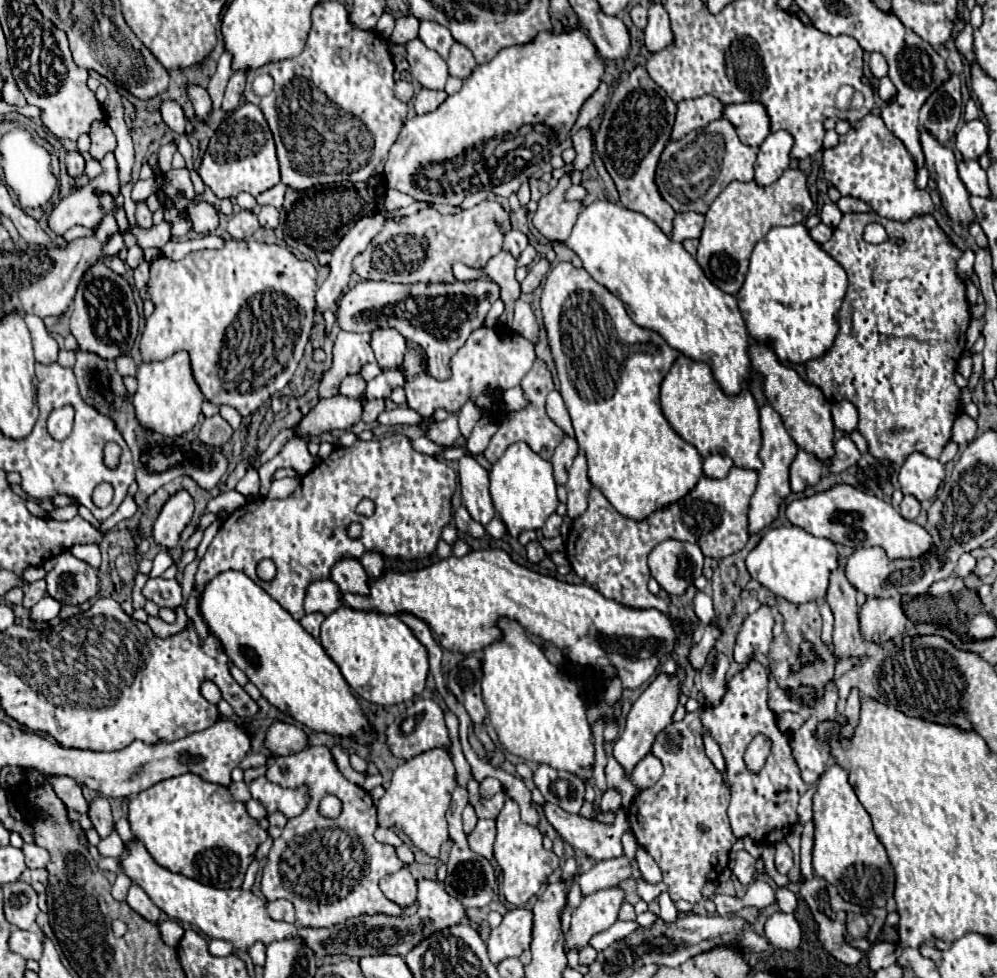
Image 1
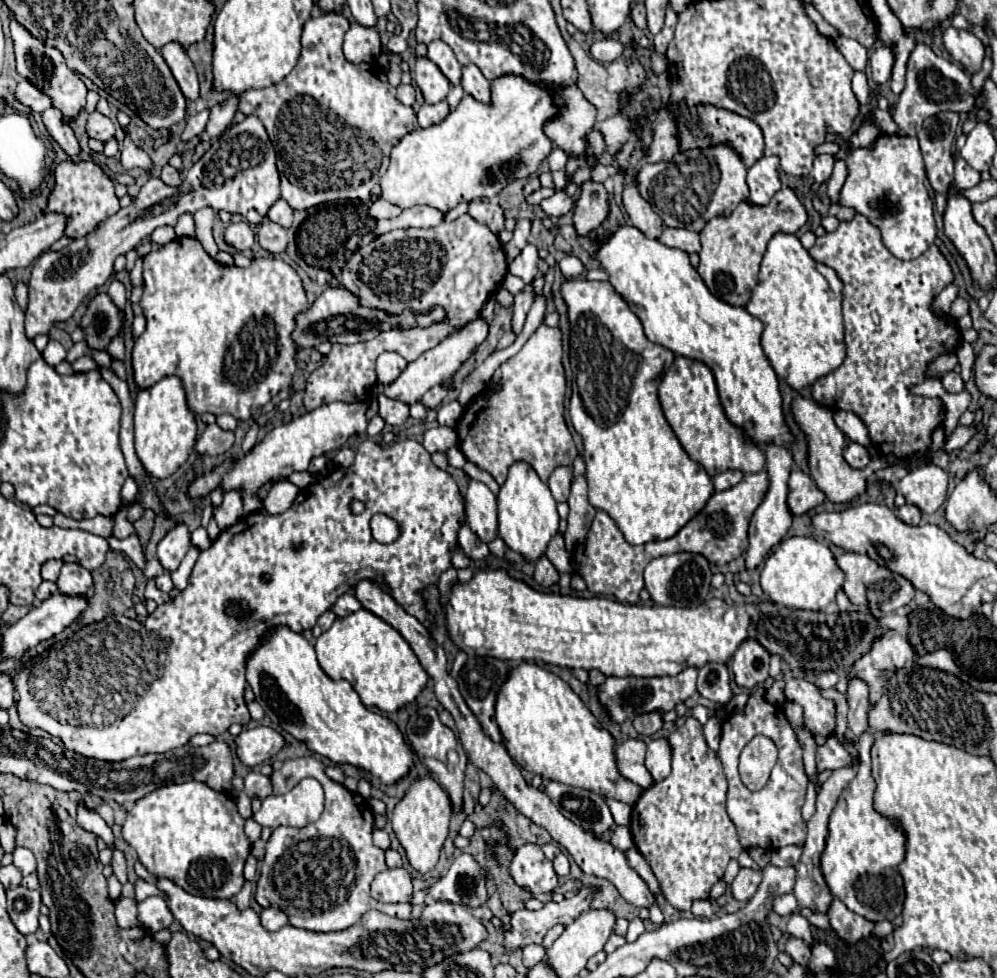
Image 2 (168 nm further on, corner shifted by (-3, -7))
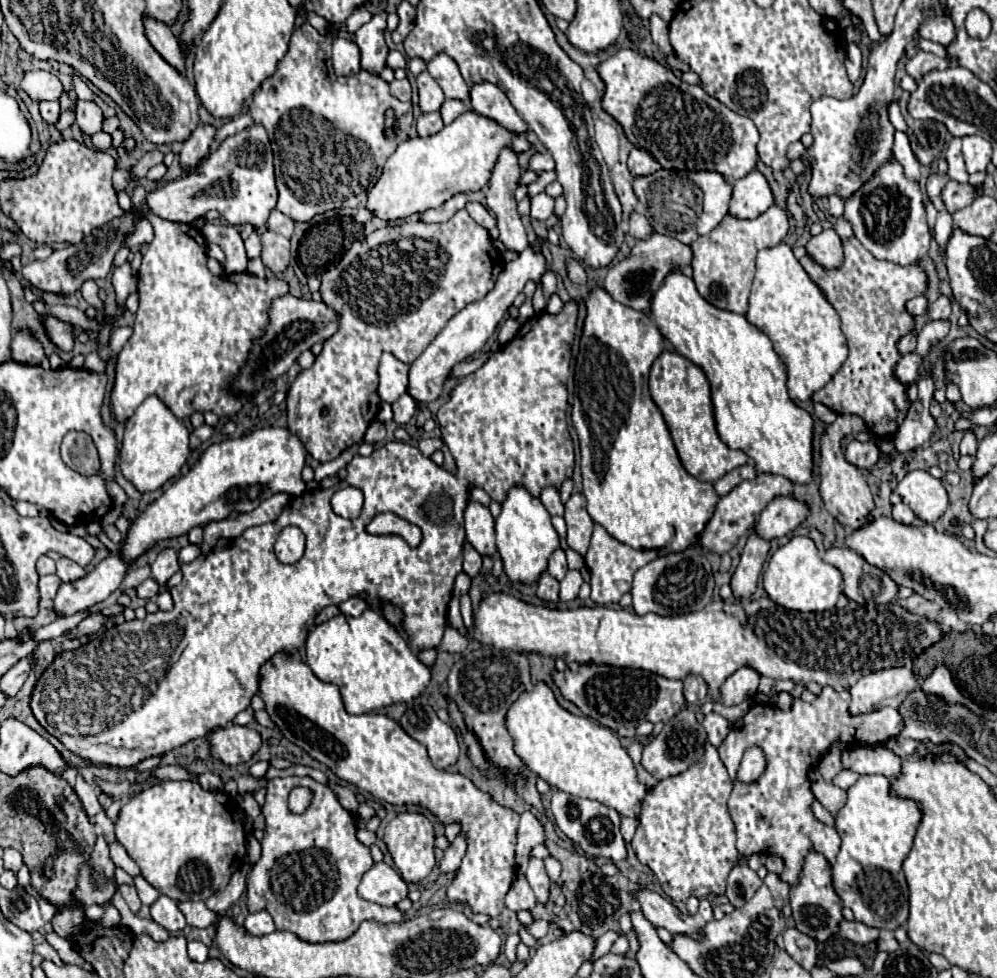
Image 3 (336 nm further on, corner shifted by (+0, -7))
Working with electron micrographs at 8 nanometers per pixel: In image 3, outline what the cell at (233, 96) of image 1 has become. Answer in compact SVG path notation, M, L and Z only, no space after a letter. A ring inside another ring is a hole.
M201 124L191 134L191 138L183 144L183 150L179 152L179 164L181 164L183 170L191 170L201 162L201 158L209 150L209 144L211 144L213 136L215 136L215 128L213 126L205 126L205 124Z

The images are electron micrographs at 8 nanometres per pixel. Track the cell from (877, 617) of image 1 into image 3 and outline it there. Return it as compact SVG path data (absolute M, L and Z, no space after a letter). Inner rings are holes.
M889 668L879 670L869 676L859 678L859 682L849 690L851 692L851 714L865 714L885 706L899 708L901 702L917 690L917 680L907 668Z

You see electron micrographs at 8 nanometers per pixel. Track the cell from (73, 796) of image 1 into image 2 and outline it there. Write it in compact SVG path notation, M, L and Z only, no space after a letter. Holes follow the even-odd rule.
M84 802L78 804L78 812L76 812L76 818L78 818L78 824L88 830L88 832L94 832L96 836L100 836L108 846L114 842L114 836L112 836L112 830L110 826L94 812L94 810L88 810Z

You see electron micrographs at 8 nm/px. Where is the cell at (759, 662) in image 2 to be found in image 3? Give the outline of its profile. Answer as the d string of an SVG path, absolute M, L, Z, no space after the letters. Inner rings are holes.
M741 668L735 674L731 674L721 686L721 704L733 706L747 698L753 698L757 694L757 686L759 686L759 674L751 668Z

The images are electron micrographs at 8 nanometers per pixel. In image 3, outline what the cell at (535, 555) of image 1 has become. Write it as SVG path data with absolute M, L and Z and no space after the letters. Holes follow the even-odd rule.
M545 572L537 582L537 596L545 602L557 602L559 600L559 582Z

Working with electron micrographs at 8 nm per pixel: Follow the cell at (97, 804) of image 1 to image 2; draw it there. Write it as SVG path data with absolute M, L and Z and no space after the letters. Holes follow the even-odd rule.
M110 846L112 850L112 868L114 868L114 876L124 884L126 882L126 860L122 850L118 850L116 846Z

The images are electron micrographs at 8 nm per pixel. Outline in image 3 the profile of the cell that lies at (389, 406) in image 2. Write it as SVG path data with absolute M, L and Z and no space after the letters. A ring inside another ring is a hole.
M409 394L401 396L395 404L393 404L393 414L395 414L395 422L397 424L407 424L411 420L411 416L417 410L417 402L415 398L411 398Z

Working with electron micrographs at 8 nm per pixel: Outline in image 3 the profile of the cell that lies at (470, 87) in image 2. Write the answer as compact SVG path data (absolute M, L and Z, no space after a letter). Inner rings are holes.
M489 82L475 84L471 88L471 106L477 114L499 122L505 130L511 130L513 134L531 132L527 122L517 114L517 110L511 106L509 98L495 84L489 84Z

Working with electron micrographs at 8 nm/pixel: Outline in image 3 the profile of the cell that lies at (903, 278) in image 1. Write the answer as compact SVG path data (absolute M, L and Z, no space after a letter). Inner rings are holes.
M853 236L843 242L845 264L839 270L825 270L809 256L799 262L809 278L821 288L829 304L841 318L841 330L849 344L849 356L827 386L813 394L813 402L821 402L837 414L861 416L869 432L879 440L893 438L907 414L907 386L895 378L895 364L901 354L897 340L913 328L913 316L905 310L905 302L925 292L925 272L919 264L899 266L881 262Z

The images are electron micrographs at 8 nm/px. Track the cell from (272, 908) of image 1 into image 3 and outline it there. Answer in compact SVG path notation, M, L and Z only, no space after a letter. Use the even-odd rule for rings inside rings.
M261 910L261 912L255 912L255 914L249 914L243 922L243 928L247 930L247 934L251 936L267 936L271 932L275 932L275 924L273 924L273 918Z

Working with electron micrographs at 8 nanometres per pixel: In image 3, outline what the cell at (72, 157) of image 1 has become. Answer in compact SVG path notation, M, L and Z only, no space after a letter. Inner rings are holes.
M39 102L39 110L41 110L41 116L47 124L55 124L57 118L59 118L59 102Z

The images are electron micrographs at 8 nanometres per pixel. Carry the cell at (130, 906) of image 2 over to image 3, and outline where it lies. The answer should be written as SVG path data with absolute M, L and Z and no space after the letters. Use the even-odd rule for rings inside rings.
M109 906L109 908L103 912L99 924L101 924L103 928L117 928L117 926L119 926L119 920L121 920L121 916L119 916L119 912L115 910L115 906Z

